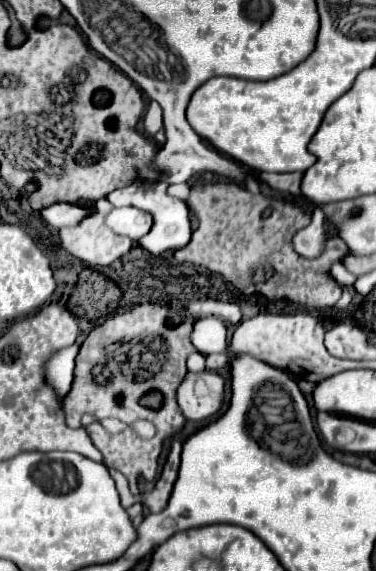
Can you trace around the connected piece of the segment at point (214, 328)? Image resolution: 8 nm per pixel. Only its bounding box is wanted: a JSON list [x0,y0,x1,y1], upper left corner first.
[191,317,229,355]

